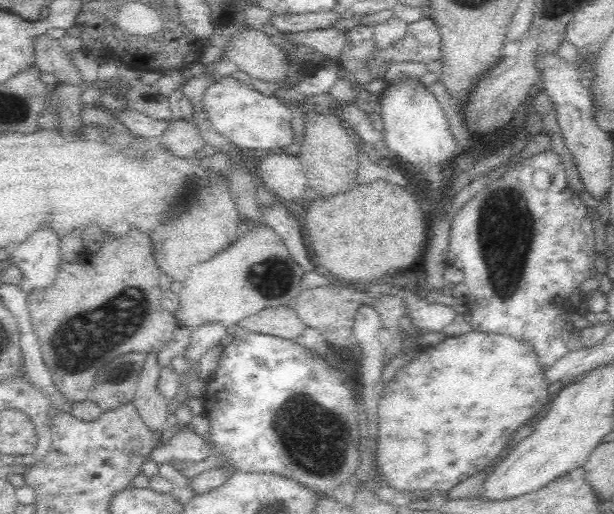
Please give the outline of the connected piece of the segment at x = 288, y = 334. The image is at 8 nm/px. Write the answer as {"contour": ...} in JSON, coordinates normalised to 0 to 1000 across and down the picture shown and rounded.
{"contour":[[[472,595],[433,597],[430,605],[417,611],[386,630],[393,646],[415,646],[480,661],[500,638]]]}

